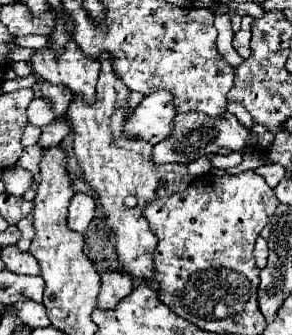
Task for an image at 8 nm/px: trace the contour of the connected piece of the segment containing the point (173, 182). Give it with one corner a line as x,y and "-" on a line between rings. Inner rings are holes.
97,56
101,64
101,76
97,82
95,104
85,104
81,96
73,96
69,104
69,122
75,132
73,152
83,168
85,182
95,192
97,202
103,206
107,224
117,236
119,268
129,272
133,278
153,280
153,252
157,238
153,236
149,222
143,216
143,206
163,196
183,192
189,186
189,172
185,164
153,164
153,146
123,134
125,120
129,116
129,96
131,90
117,78
111,66
111,56
-
135,196
137,204
127,206
125,198

